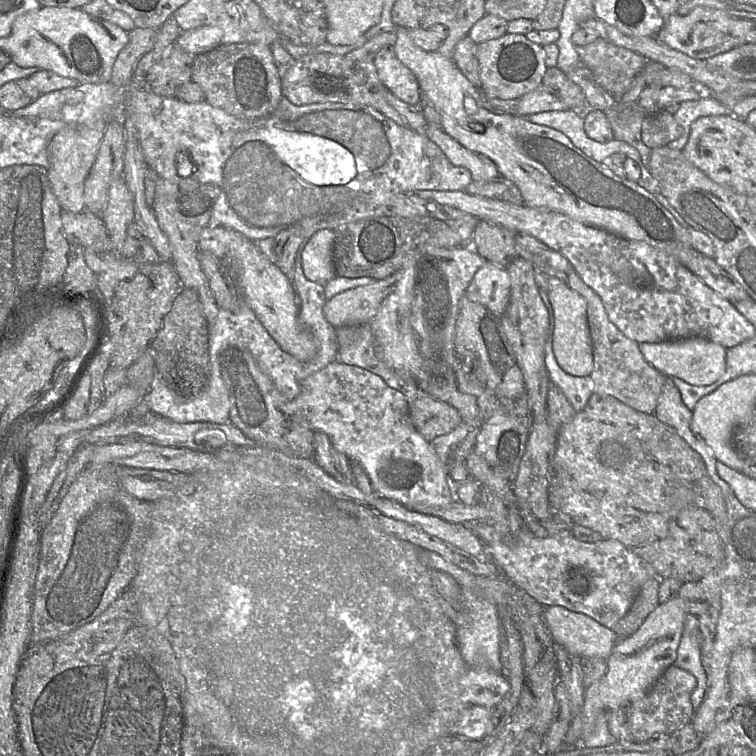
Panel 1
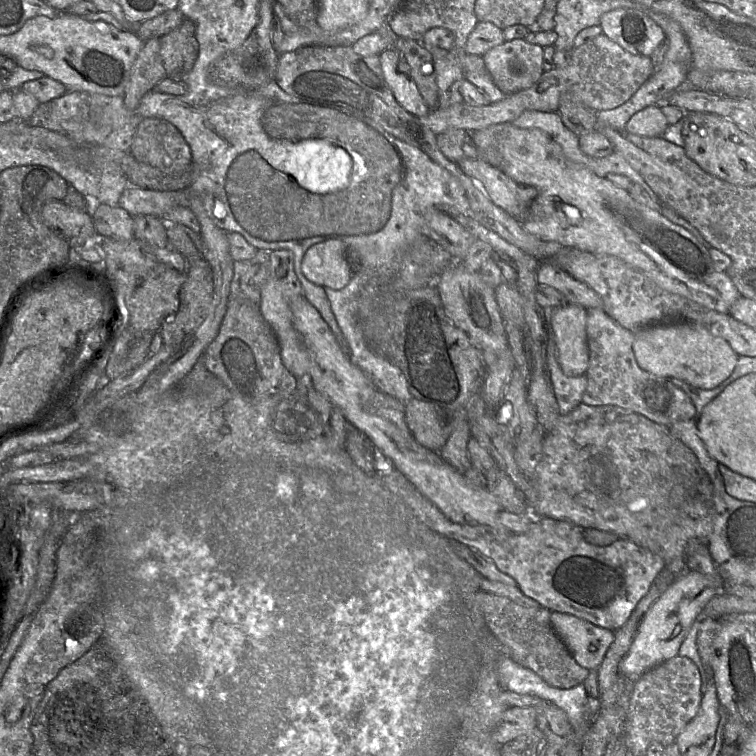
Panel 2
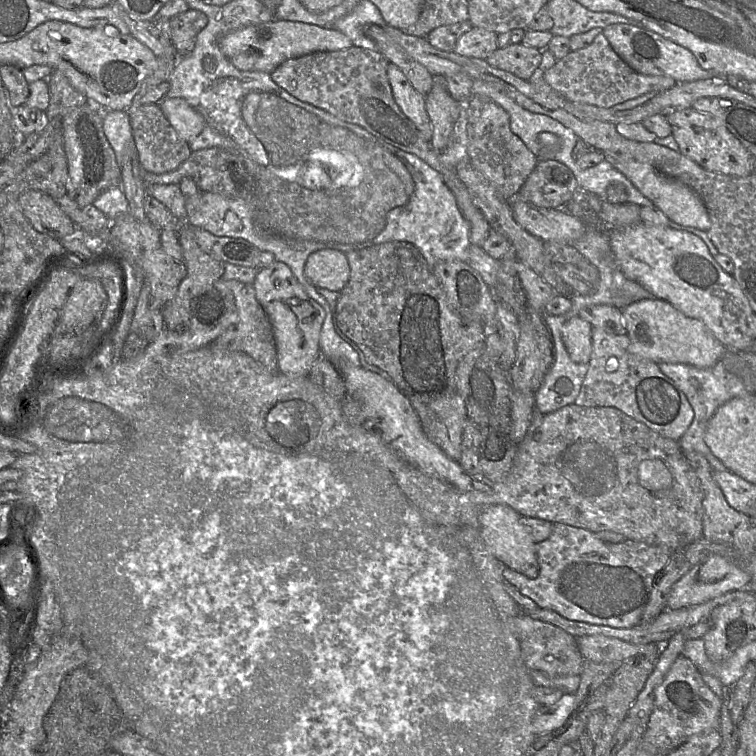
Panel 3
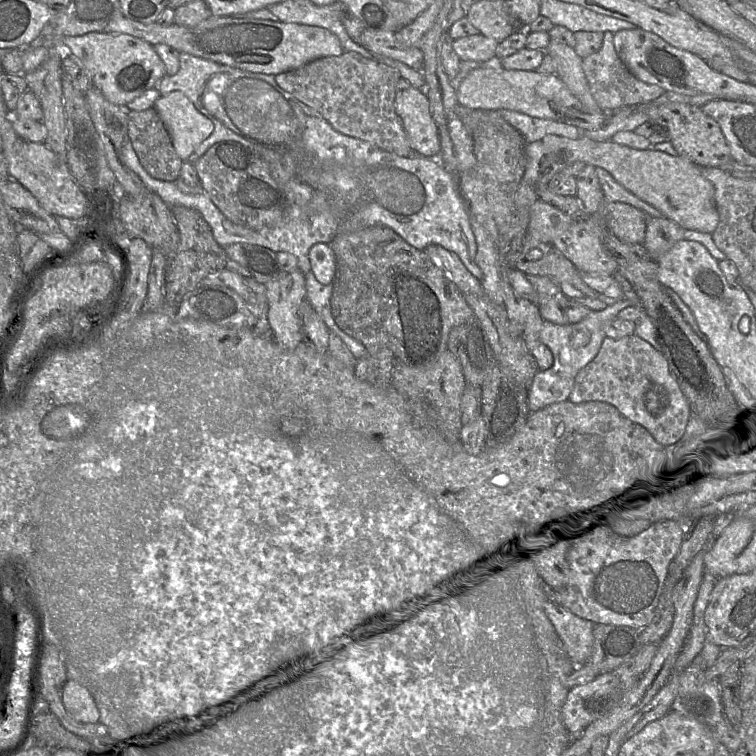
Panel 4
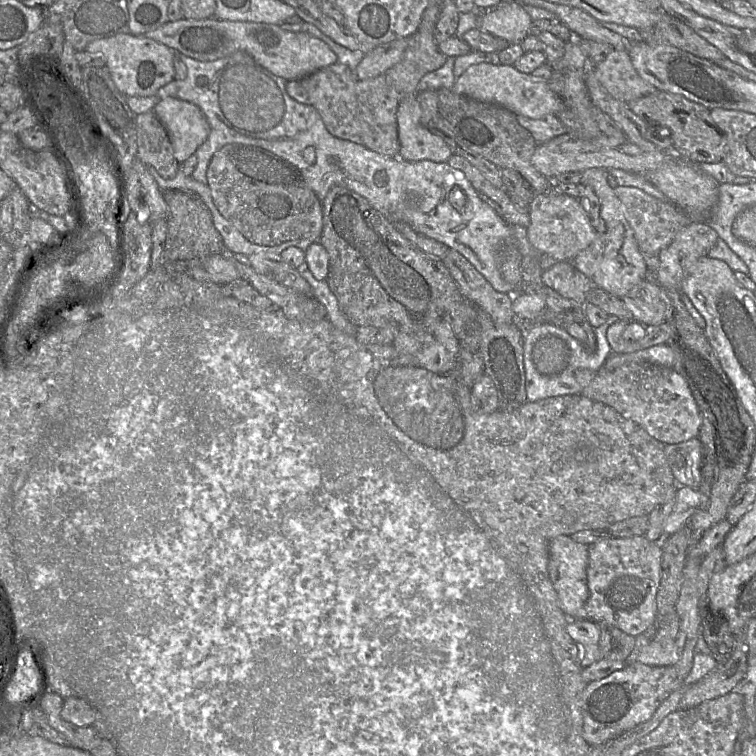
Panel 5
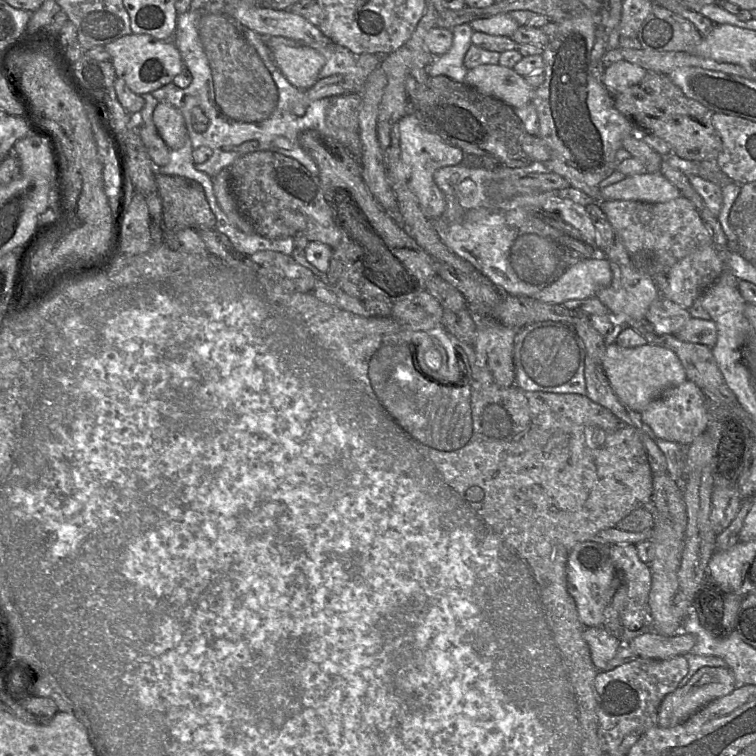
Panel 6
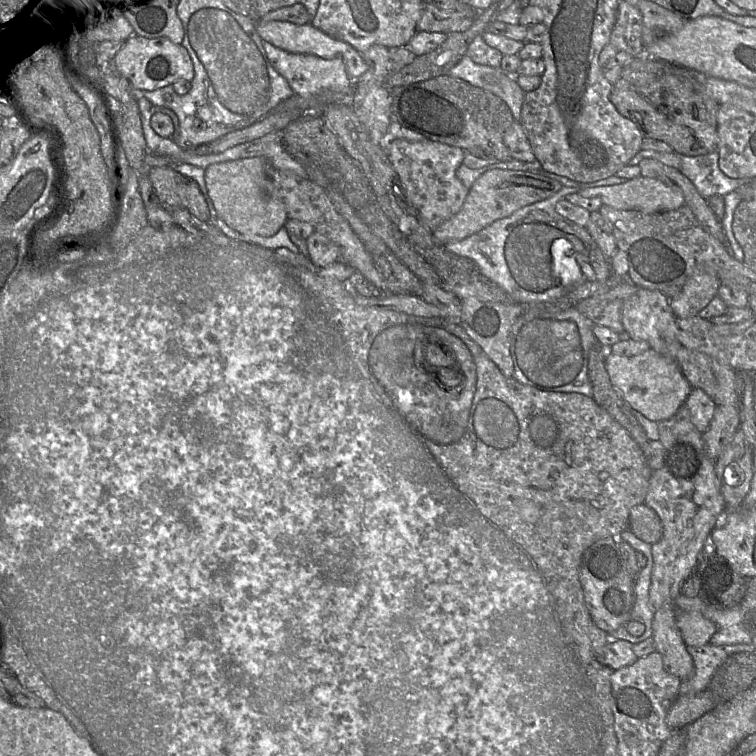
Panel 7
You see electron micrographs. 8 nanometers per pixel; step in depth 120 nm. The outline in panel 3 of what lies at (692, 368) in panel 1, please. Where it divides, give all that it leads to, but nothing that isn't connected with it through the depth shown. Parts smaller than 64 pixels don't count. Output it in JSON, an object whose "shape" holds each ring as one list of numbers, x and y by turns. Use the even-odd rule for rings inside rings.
{"shape":[[644,299,622,309,622,315,630,339,630,351,656,364,680,363,710,368,728,351,702,321,684,315,666,301]]}

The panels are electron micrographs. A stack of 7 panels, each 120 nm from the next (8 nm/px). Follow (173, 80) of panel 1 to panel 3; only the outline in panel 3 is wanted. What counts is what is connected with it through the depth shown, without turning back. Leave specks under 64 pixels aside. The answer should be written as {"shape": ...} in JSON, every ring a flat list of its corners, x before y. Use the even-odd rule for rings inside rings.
{"shape":[[191,8,170,19,171,42,179,57,187,56,194,50,197,35,207,23,205,13]]}

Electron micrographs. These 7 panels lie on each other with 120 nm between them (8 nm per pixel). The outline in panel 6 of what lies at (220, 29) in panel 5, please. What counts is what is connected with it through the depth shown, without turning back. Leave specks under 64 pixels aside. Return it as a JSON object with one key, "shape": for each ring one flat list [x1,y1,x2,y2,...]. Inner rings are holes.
{"shape":[[284,44,270,49,276,66,297,89,307,90,319,80,326,58,316,49]]}

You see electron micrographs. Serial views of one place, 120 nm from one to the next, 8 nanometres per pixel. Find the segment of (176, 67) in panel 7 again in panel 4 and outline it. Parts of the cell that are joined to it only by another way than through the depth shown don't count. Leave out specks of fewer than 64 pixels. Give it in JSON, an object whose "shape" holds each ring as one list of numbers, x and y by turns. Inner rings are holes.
{"shape":[[90,32,81,36,70,36,65,37,61,40,59,47,50,47,50,48,56,48,64,52,65,55,73,55,76,58,78,58,85,68,90,72,92,76,93,86,98,88,102,94,105,96,105,98,110,101,113,104,120,105,120,106,126,106,129,102,134,100,136,97,142,95,145,91,156,87,156,85,161,81,161,79,167,75,166,67,162,59,159,57,157,52,154,49,154,46,147,41,144,41,143,39,134,37,129,34,124,33,112,33,112,32]]}

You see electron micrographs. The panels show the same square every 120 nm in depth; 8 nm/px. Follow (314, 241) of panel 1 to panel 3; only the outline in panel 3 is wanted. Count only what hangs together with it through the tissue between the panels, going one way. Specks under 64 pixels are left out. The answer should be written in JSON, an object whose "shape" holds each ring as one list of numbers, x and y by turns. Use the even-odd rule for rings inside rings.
{"shape":[[335,248,318,249,307,257,304,274,315,287,341,291,350,274,346,253]]}

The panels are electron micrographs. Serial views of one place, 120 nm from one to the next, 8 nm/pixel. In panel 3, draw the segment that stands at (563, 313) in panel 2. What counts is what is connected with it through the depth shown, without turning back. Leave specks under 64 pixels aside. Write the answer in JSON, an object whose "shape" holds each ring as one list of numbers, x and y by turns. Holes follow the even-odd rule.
{"shape":[[575,316,562,326,565,348,575,363,588,363,592,353,592,328,589,321]]}

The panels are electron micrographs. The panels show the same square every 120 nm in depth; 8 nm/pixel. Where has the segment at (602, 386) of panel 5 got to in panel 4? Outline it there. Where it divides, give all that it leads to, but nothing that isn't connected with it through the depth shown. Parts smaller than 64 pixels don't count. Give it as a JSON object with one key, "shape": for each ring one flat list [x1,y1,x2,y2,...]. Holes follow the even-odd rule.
{"shape":[[636,334,619,339,606,336,596,357,577,374,569,400,573,403,601,401,612,404,666,445,687,438,696,421,666,357]]}

